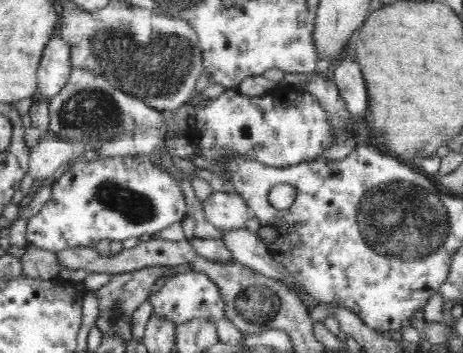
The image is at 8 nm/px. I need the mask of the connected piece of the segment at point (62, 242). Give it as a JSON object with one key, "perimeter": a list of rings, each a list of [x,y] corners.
{"perimeter":[[[134,154],[118,156],[116,158],[98,158],[94,161],[88,161],[83,159],[78,159],[75,161],[72,167],[69,167],[62,176],[56,180],[51,186],[53,193],[51,194],[51,199],[43,205],[43,208],[36,213],[36,215],[28,220],[28,225],[26,226],[26,237],[27,242],[34,245],[40,249],[48,250],[50,252],[58,253],[62,251],[65,247],[72,246],[86,246],[95,248],[95,243],[101,239],[108,239],[112,241],[124,241],[124,239],[130,239],[130,237],[142,237],[142,235],[154,235],[158,233],[160,229],[176,223],[176,221],[181,221],[184,215],[188,213],[188,207],[185,201],[184,194],[178,185],[177,178],[172,176],[166,168],[163,166],[158,166],[150,161],[149,154]]]}

